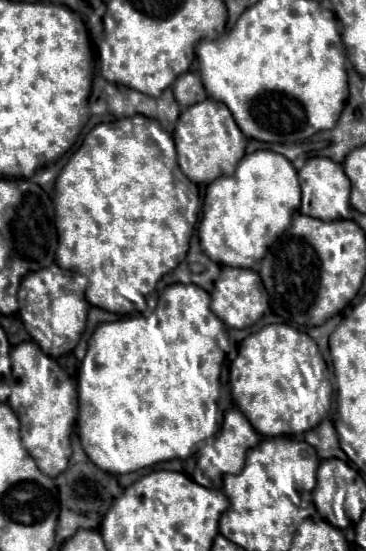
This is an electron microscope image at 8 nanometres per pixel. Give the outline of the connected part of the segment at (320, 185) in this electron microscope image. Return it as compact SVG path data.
M310 157L306 165L298 171L298 181L302 185L302 205L300 211L304 215L334 221L334 219L348 219L350 217L350 181L342 171L342 165L326 159L326 157Z

